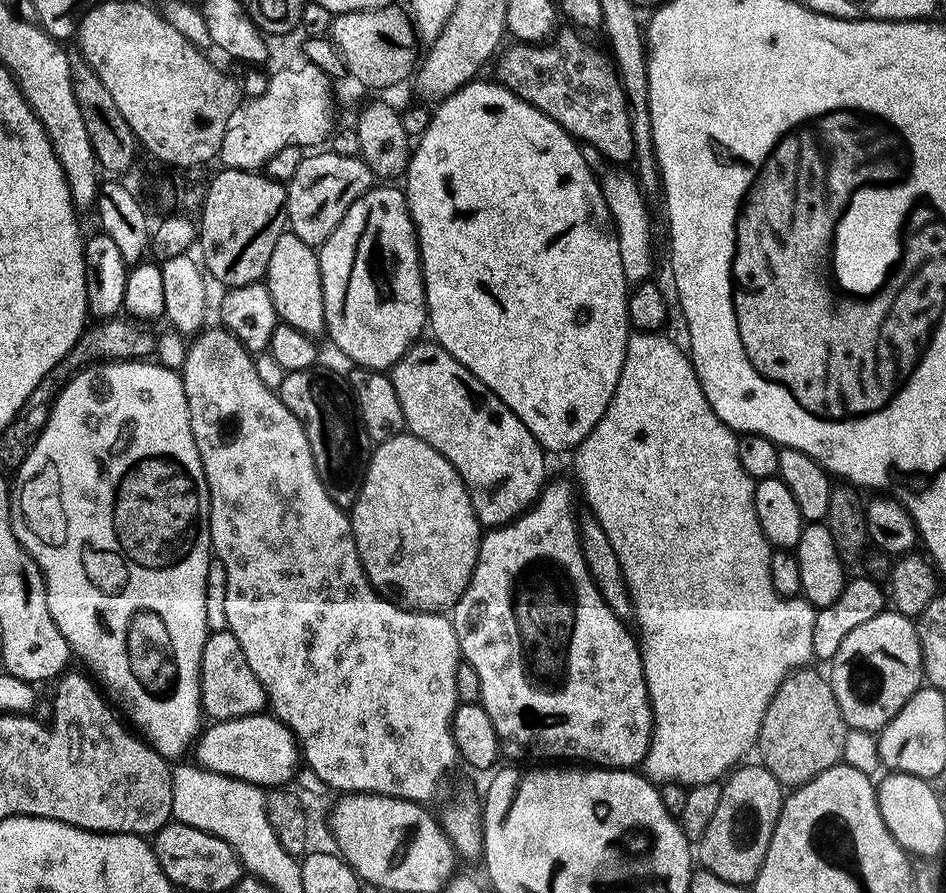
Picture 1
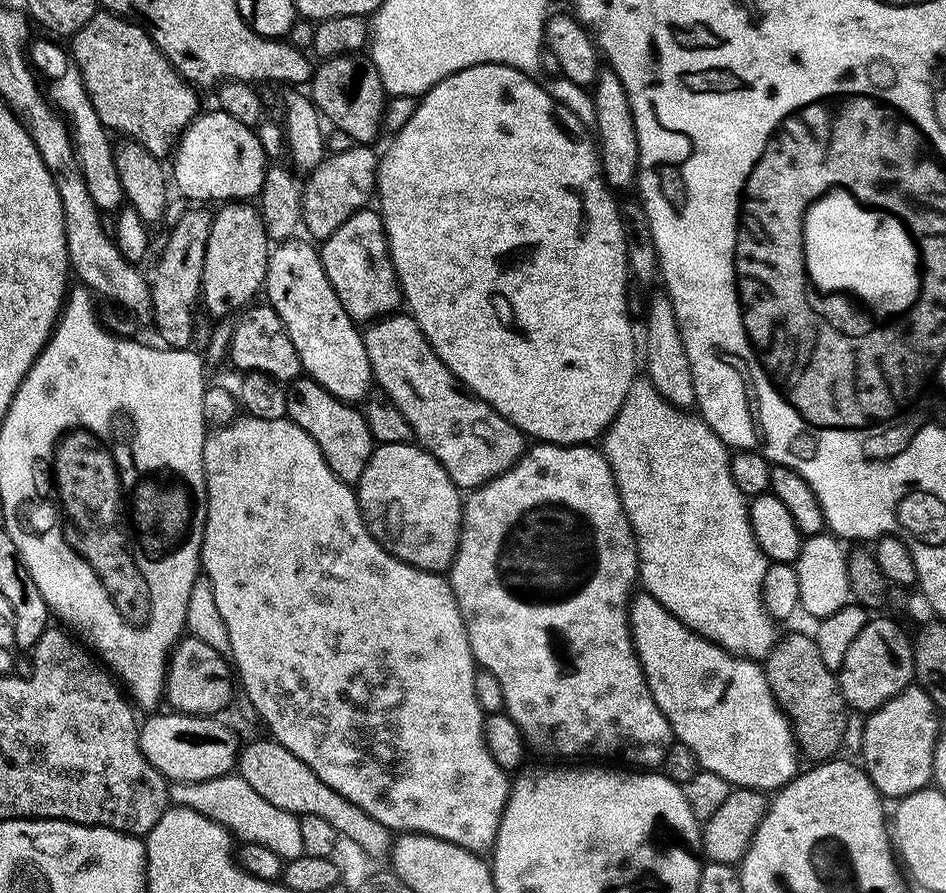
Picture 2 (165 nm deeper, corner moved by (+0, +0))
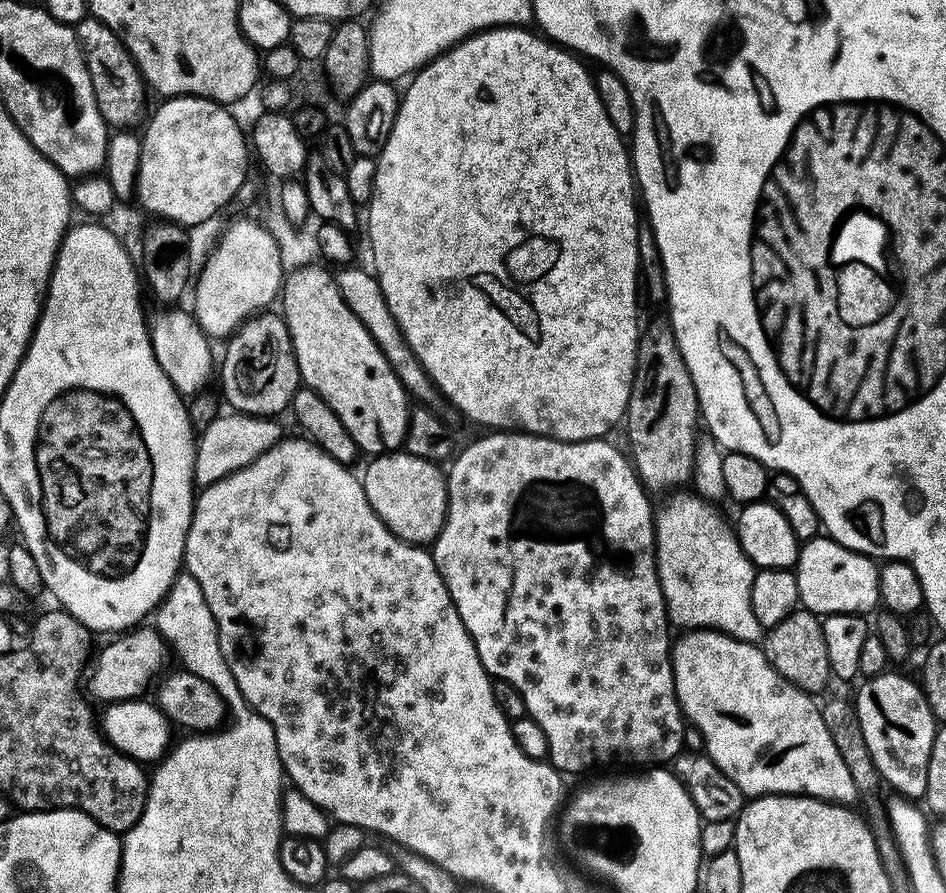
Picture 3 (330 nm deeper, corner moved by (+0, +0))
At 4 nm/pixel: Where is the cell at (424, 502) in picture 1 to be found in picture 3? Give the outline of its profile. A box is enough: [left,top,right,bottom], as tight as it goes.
[362,450,448,546]

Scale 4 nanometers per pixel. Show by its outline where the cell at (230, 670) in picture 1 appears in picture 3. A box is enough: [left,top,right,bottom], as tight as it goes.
[86,627,170,705]

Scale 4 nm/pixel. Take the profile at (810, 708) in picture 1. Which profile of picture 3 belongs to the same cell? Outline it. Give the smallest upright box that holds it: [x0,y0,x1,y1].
[762,608,831,694]

